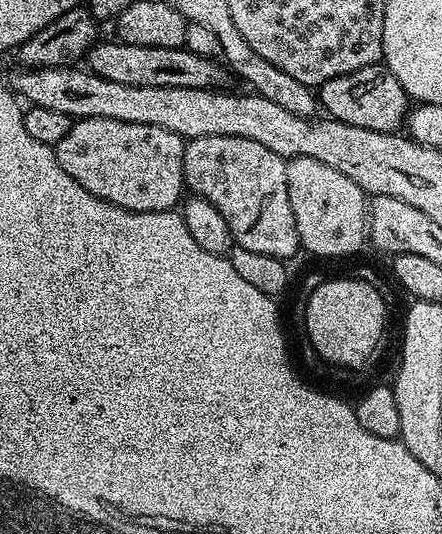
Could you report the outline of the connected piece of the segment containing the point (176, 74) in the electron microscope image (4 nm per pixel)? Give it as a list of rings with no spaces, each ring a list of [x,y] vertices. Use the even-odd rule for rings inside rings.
[[[111,39],[99,40],[84,58],[89,72],[108,79],[112,83],[124,83],[128,87],[192,87],[193,89],[221,90],[232,74],[221,60],[196,55],[185,47],[144,47],[136,43]]]

